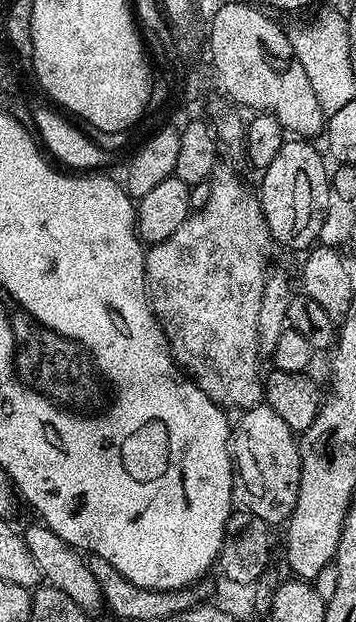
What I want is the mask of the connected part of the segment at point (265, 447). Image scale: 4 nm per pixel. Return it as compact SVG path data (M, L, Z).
M266 405L246 408L246 410L244 410L240 415L243 416L240 417L239 424L237 422L234 424L229 444L231 449L231 469L233 472L234 502L238 504L242 510L253 513L257 517L261 517L261 521L265 521L269 525L276 525L275 523L279 523L279 525L286 524L288 517L291 516L293 509L297 505L297 489L301 489L301 457L299 456L300 444L297 442L296 432L291 431L289 429L289 425L285 425L285 421L281 421L281 417L277 417L277 413L273 413L273 409Z

